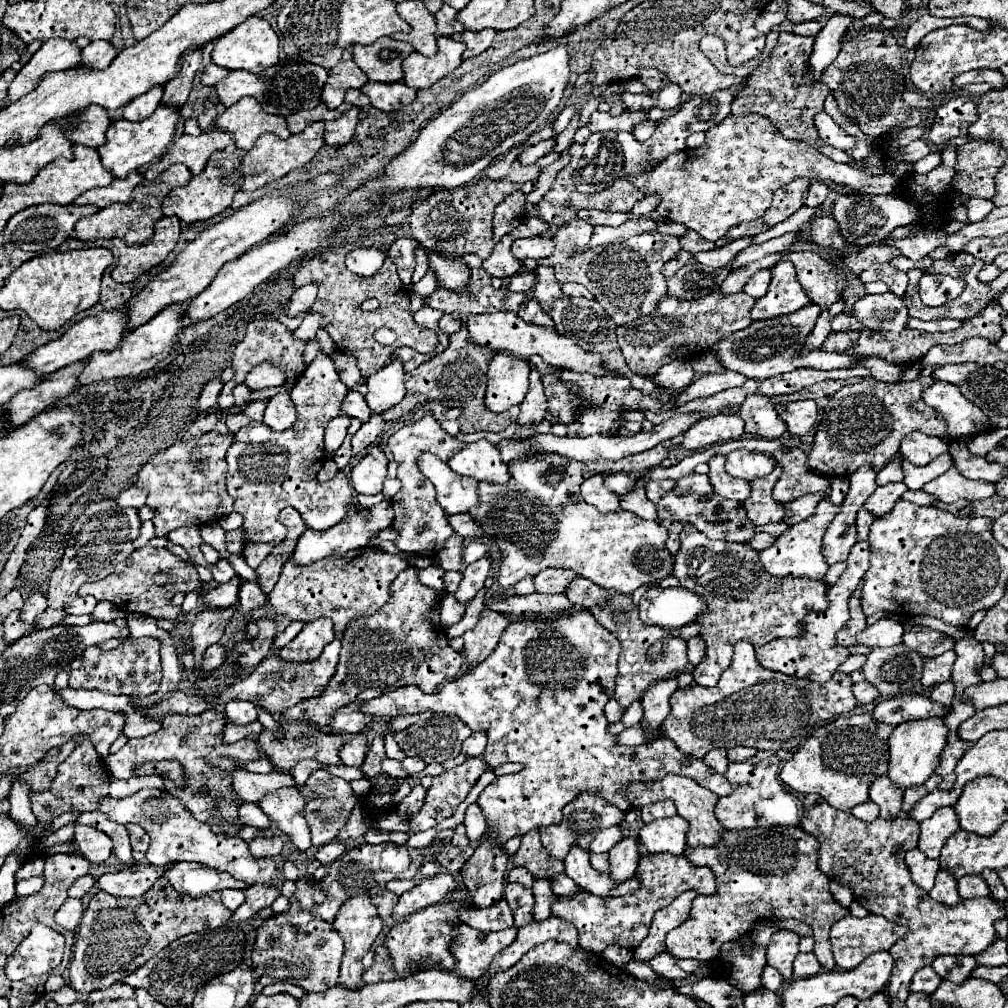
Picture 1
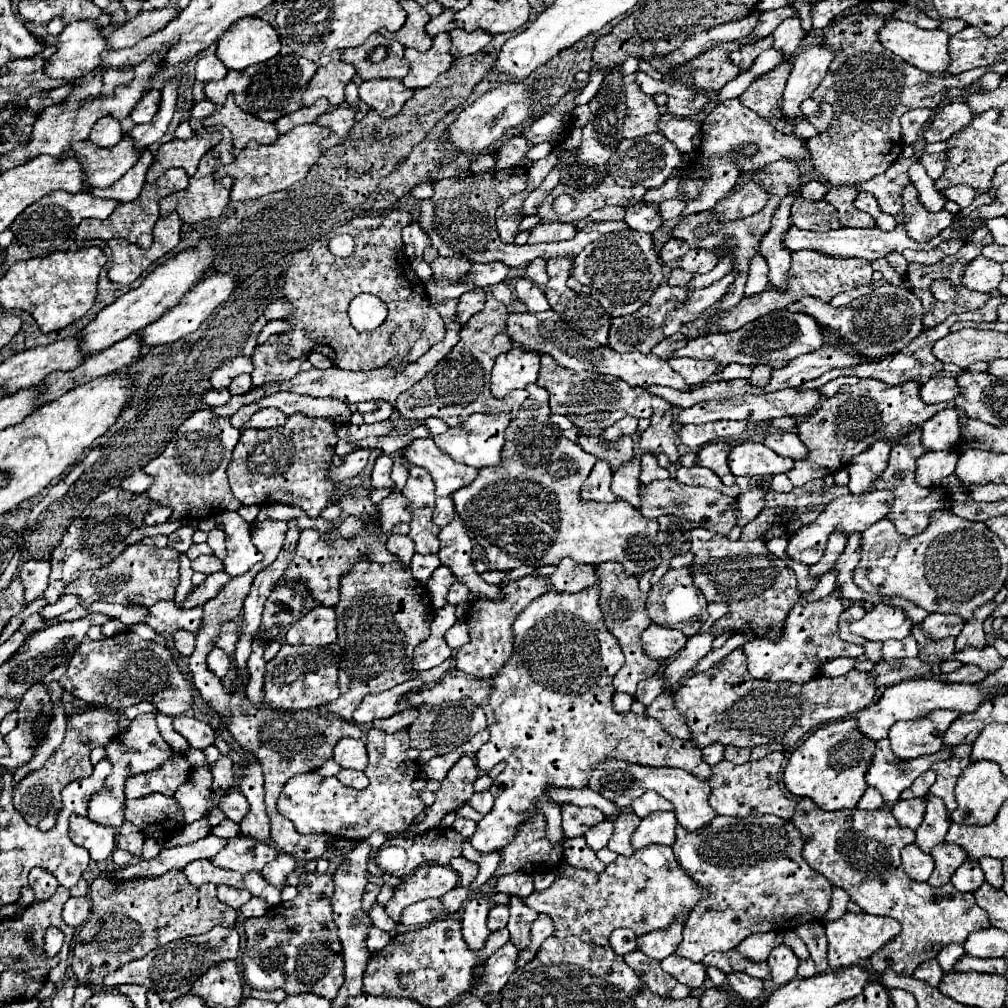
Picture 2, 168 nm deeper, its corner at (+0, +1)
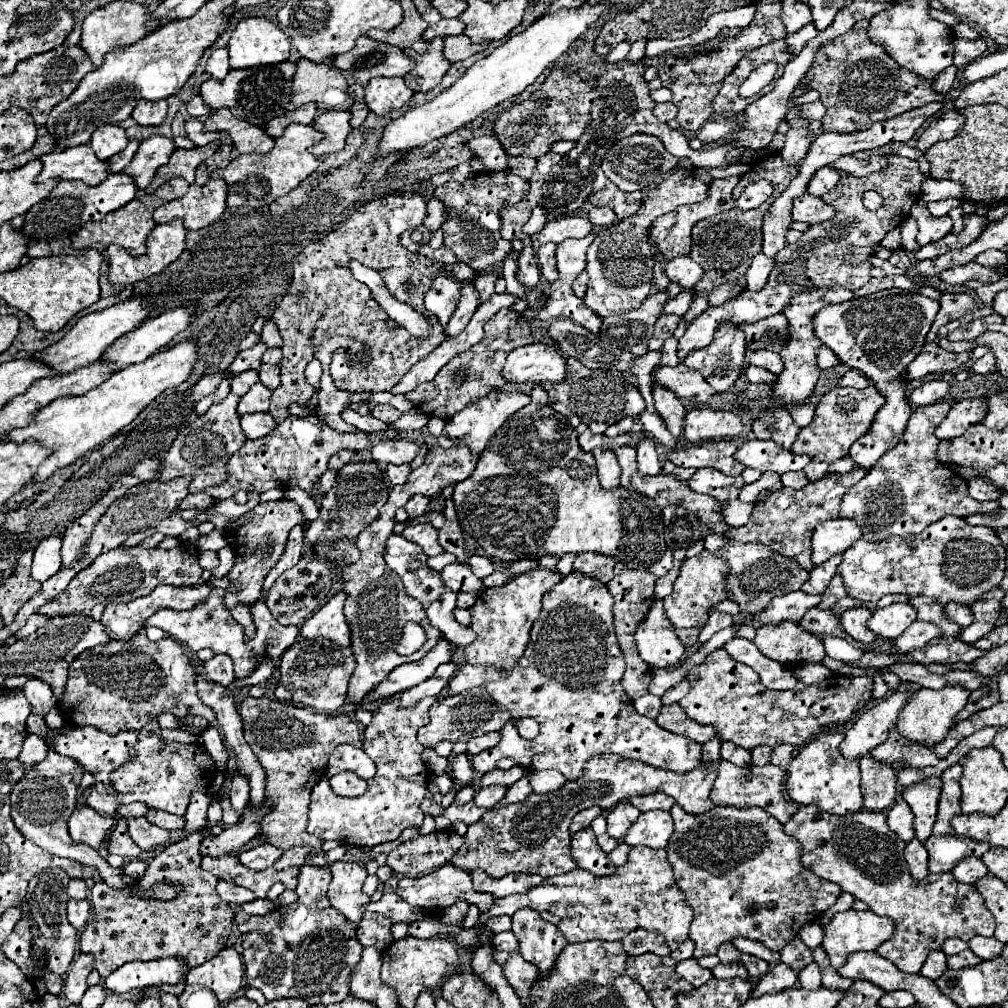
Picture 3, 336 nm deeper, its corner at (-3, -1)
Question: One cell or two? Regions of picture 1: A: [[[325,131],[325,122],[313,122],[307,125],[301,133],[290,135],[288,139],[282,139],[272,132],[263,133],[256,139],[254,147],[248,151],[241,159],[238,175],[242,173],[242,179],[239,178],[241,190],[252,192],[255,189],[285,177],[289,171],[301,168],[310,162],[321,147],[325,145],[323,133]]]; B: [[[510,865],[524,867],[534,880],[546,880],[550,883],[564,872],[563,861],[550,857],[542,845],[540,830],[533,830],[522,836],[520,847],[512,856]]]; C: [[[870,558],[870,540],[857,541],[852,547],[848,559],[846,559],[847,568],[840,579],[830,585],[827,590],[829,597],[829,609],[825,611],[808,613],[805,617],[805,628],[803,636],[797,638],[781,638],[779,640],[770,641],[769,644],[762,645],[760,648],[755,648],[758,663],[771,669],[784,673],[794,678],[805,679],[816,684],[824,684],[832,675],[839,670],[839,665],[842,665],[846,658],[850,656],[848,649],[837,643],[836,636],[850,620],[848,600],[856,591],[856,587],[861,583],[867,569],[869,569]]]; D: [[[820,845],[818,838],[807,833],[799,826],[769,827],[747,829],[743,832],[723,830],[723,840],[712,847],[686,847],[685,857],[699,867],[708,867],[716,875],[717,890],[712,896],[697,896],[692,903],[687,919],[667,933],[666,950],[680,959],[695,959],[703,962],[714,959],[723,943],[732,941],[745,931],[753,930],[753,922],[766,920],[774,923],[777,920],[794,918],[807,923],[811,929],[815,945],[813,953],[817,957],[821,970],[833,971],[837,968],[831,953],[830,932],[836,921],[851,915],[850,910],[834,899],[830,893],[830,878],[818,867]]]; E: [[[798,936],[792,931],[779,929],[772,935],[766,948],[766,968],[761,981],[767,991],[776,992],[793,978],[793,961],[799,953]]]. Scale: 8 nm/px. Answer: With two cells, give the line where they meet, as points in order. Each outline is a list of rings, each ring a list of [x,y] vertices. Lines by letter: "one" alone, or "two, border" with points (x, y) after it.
A: one
B: one
C: one
D: one
E: two, border (767, 965), (773, 966), (787, 981)

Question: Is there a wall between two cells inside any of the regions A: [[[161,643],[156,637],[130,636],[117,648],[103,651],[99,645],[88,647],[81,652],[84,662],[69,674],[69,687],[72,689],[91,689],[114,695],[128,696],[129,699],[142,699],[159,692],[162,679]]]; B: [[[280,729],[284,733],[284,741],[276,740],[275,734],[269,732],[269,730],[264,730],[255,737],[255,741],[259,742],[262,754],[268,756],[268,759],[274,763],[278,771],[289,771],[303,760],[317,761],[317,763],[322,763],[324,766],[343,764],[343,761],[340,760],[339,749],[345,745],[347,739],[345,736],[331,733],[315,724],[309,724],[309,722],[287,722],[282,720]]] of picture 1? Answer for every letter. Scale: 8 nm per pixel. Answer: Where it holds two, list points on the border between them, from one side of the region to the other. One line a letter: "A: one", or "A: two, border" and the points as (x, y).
A: one
B: one

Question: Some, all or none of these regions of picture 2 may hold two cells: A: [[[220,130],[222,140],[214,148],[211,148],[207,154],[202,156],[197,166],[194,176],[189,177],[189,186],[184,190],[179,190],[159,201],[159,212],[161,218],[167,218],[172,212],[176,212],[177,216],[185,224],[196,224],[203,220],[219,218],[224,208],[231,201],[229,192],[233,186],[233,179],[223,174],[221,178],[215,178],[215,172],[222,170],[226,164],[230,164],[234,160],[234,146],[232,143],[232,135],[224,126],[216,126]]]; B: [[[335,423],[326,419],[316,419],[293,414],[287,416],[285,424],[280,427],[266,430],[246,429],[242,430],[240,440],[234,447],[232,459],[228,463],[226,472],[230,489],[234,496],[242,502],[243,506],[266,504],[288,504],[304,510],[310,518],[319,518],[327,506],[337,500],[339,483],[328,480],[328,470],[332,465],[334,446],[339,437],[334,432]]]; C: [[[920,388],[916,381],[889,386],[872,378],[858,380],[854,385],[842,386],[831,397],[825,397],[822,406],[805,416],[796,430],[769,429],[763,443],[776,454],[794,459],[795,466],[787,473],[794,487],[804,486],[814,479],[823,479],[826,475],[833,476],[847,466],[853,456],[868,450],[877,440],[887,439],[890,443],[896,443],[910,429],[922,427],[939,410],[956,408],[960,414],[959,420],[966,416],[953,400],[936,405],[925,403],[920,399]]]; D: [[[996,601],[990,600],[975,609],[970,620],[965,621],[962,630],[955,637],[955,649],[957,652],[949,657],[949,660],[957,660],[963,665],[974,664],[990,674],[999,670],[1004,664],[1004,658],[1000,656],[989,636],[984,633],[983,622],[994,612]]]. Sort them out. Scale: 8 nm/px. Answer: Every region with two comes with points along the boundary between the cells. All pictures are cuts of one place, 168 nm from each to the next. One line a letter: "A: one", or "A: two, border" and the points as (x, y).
A: one
B: one
C: two, border (796, 430), (799, 439), (807, 450), (807, 455), (795, 461)
D: two, border (988, 643), (979, 648), (965, 645), (957, 651)

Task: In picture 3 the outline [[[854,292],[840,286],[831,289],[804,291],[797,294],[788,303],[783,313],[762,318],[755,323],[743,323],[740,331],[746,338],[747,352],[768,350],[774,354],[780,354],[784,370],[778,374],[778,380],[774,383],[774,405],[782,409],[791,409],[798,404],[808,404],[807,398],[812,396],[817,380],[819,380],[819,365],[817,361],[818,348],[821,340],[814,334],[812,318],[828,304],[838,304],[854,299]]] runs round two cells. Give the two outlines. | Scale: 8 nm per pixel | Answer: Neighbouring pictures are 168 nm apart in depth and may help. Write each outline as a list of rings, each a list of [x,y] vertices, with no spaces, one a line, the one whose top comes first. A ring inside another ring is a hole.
[[[840,286],[831,289],[804,291],[791,299],[785,308],[784,317],[788,321],[788,341],[780,351],[780,358],[784,370],[778,374],[778,380],[774,383],[774,405],[782,409],[791,409],[798,404],[808,404],[807,398],[812,396],[817,380],[819,380],[819,365],[817,361],[818,348],[822,345],[821,340],[814,334],[812,318],[828,304],[838,304],[854,299],[854,292]]]
[[[784,314],[762,318],[755,323],[743,323],[739,327],[746,338],[747,352],[768,350],[780,354],[788,341],[788,321]]]

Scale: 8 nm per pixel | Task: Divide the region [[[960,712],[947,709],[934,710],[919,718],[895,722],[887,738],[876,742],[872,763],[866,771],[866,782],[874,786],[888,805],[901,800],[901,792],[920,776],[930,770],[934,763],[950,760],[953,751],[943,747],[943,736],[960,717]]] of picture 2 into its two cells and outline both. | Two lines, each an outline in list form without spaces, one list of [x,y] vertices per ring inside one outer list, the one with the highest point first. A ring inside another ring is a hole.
[[[934,710],[919,718],[900,720],[889,728],[888,739],[899,760],[936,754],[943,747],[943,736],[960,717],[960,712]]]
[[[883,738],[876,742],[872,763],[866,771],[866,782],[874,786],[888,805],[901,800],[901,792],[920,776],[930,770],[934,763],[950,760],[953,751],[942,747],[936,754],[918,756],[913,760],[899,760],[894,754],[890,740]]]

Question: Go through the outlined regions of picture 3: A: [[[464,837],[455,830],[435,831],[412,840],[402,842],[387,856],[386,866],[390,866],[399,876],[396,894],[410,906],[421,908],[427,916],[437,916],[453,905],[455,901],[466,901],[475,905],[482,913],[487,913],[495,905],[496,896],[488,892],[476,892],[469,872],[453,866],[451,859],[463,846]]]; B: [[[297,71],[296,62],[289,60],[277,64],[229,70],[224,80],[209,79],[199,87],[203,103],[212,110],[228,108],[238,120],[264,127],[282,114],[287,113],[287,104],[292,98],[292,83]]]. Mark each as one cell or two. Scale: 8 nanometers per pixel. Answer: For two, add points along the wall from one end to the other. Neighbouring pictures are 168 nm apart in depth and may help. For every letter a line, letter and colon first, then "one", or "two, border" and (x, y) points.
A: two, border (450, 863), (435, 868), (426, 874), (399, 876)
B: one

